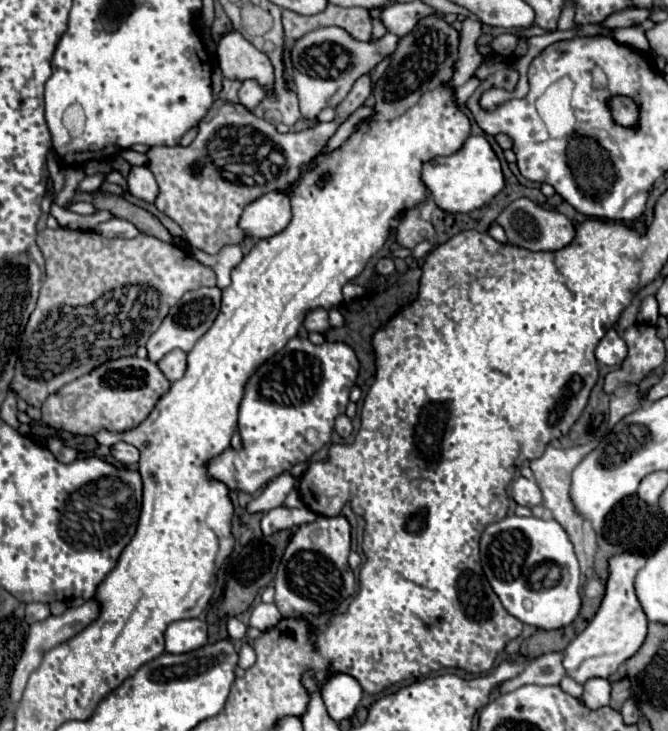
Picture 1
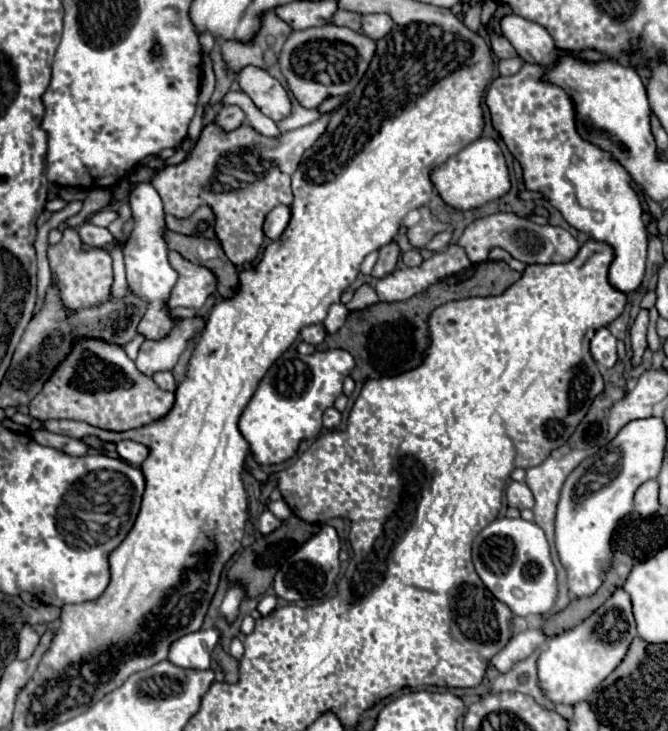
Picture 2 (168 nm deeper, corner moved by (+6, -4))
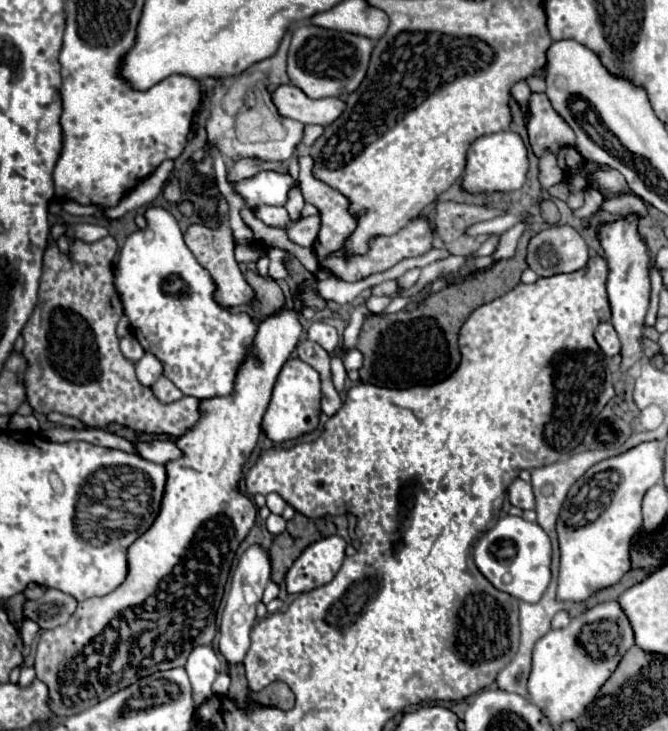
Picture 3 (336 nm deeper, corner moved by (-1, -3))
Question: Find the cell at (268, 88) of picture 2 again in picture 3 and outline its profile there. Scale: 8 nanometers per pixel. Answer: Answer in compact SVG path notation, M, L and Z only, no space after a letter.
M281 85L273 91L273 103L283 117L297 119L305 125L331 125L341 113L345 103L339 97L311 99L295 85Z

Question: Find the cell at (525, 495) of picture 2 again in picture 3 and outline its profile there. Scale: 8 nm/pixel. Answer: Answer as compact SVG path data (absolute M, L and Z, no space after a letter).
M515 479L509 487L509 501L511 505L515 507L521 507L521 509L535 509L535 499L533 499L533 491L531 491L531 485L525 483L523 479Z

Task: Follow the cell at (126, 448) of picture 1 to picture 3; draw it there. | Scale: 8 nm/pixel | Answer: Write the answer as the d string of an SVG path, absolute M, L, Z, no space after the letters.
M173 439L171 441L139 443L137 451L141 457L145 457L147 461L153 461L153 463L169 463L169 461L175 461L183 455L183 451L179 451L179 447Z

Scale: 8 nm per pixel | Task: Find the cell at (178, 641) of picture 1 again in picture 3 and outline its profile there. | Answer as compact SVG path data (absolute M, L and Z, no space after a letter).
M195 647L187 659L185 671L191 679L191 691L193 691L193 703L199 707L201 703L209 701L213 693L213 681L221 669L221 661L217 659L217 653L213 647Z

